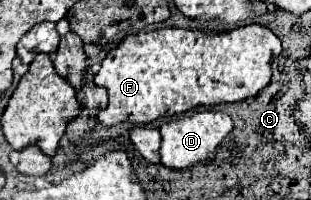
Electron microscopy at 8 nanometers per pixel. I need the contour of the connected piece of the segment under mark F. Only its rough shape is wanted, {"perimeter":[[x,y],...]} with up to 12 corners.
{"perimeter":[[265,26],[127,36],[97,120],[149,124],[271,82]]}

